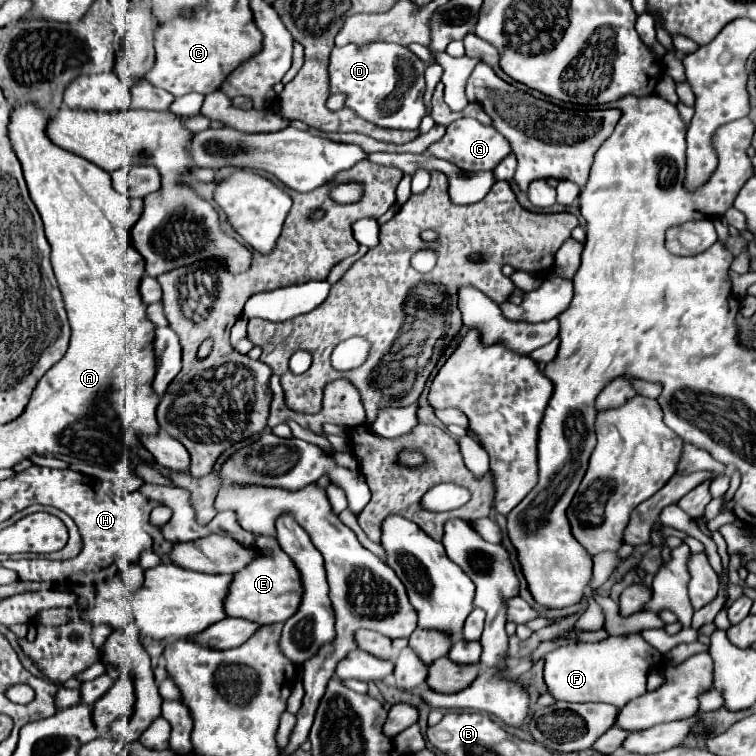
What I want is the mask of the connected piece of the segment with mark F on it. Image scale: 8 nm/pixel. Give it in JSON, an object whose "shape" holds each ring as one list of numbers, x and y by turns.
{"shape":[[640,632,608,636,600,642,566,644,546,654,544,682,556,700,606,702,622,708,626,702,646,694,646,678,652,668,664,668,664,656,650,646]]}

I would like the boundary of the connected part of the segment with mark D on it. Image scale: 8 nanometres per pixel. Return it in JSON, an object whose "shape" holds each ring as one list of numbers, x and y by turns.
{"shape":[[368,42,364,46,346,44,336,46,330,54,330,94,346,94,344,106,354,110,360,118,380,126,380,128,406,128,416,130,422,116,426,114,422,96,424,96,424,62,412,54,406,46,390,42]]}

